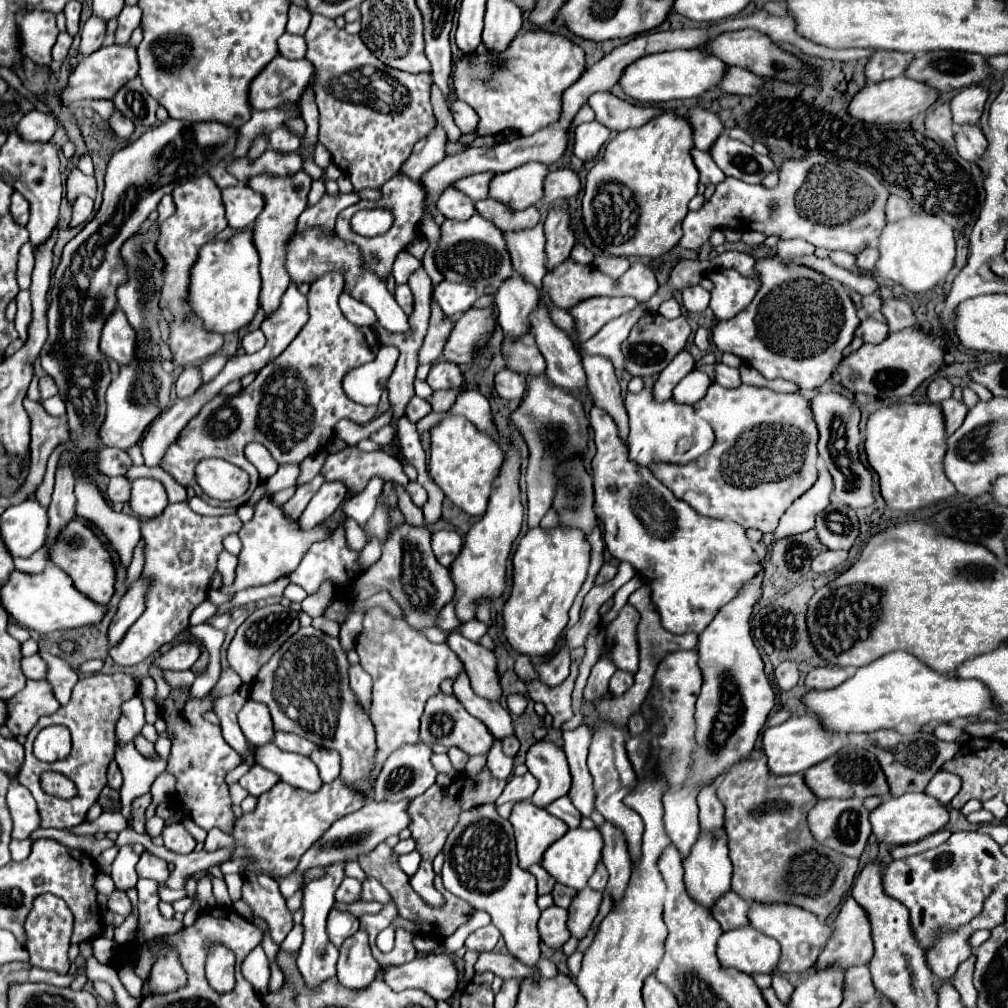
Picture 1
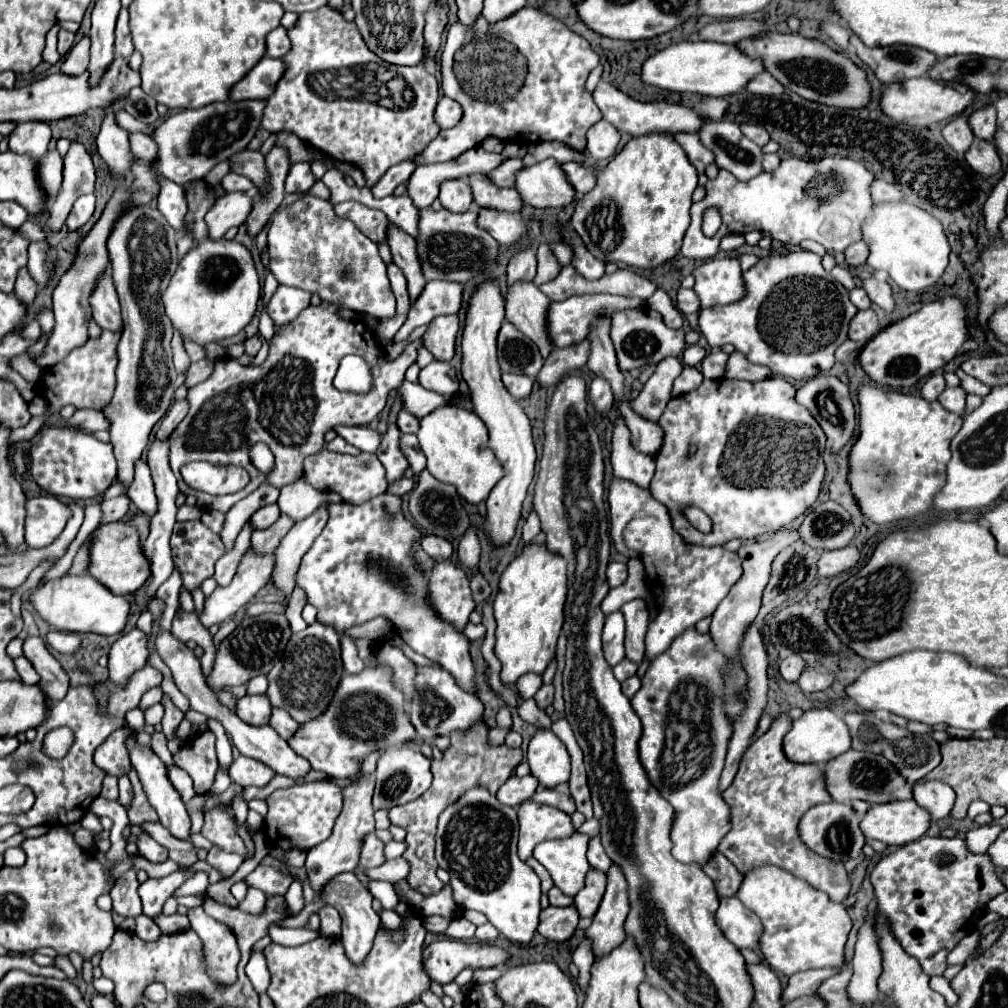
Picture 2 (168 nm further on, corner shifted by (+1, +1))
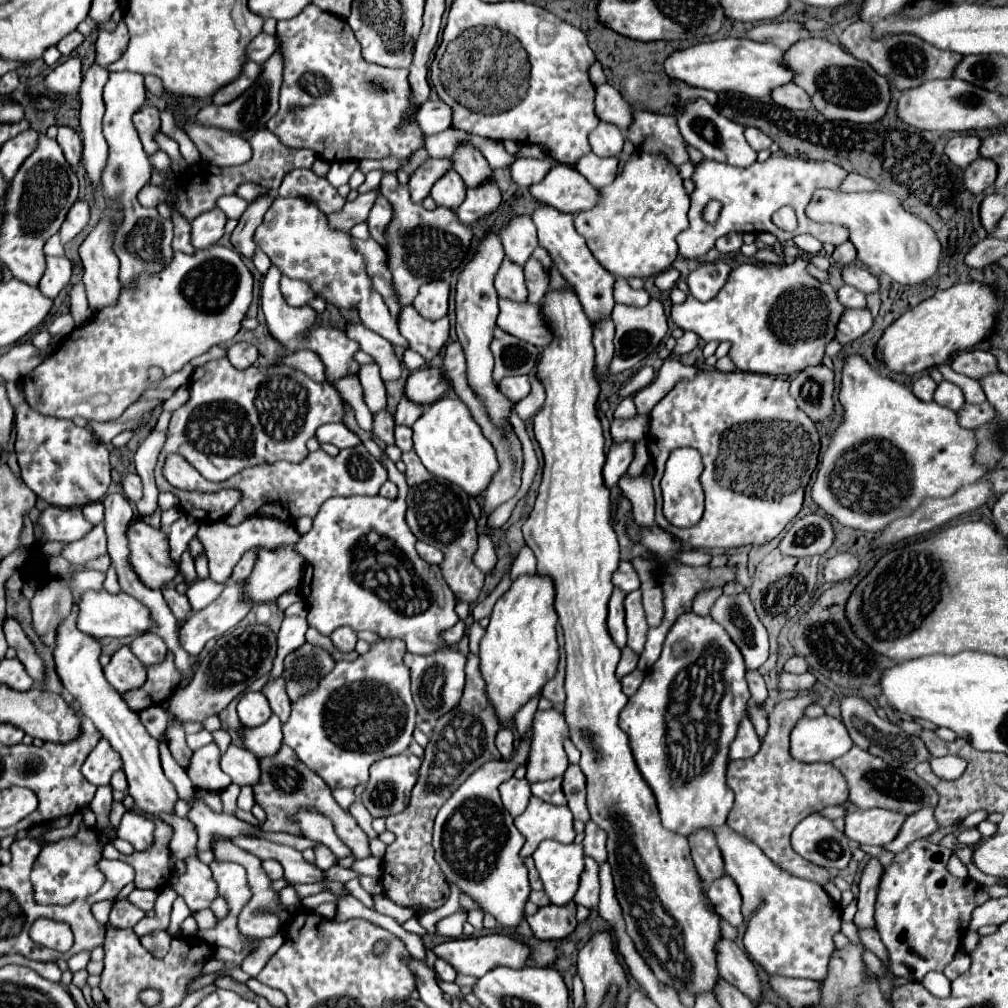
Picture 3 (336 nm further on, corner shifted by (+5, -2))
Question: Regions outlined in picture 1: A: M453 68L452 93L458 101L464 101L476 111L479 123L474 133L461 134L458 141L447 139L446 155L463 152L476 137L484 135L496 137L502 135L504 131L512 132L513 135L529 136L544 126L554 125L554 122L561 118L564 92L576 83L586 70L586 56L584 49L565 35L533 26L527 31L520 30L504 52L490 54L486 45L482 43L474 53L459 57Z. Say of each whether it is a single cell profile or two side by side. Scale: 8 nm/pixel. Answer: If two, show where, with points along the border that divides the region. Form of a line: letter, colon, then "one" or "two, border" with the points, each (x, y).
A: one

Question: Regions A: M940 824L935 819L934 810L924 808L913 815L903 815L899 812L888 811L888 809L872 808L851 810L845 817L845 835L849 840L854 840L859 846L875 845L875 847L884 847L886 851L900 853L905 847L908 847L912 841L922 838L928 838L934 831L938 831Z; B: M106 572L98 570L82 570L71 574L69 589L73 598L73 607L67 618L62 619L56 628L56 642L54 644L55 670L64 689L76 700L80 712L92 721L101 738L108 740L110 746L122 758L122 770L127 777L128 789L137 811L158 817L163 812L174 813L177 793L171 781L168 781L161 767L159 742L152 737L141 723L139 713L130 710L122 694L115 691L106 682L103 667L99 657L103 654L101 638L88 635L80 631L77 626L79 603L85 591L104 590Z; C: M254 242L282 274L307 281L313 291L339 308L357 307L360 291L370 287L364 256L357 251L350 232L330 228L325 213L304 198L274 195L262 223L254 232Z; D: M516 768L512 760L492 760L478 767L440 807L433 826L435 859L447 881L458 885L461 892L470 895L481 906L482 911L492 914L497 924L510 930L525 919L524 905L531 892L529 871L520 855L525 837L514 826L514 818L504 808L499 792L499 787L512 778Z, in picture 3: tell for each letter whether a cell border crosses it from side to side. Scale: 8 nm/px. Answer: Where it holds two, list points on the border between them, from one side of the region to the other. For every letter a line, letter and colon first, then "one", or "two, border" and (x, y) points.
A: two, border (906, 816), (895, 836), (882, 846)
B: one
C: one
D: one

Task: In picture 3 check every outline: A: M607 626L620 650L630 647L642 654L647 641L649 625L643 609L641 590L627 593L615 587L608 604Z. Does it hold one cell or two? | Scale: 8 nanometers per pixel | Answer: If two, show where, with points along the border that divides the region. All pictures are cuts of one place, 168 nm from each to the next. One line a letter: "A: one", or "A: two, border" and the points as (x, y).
A: two, border (627, 594), (623, 603), (627, 645)

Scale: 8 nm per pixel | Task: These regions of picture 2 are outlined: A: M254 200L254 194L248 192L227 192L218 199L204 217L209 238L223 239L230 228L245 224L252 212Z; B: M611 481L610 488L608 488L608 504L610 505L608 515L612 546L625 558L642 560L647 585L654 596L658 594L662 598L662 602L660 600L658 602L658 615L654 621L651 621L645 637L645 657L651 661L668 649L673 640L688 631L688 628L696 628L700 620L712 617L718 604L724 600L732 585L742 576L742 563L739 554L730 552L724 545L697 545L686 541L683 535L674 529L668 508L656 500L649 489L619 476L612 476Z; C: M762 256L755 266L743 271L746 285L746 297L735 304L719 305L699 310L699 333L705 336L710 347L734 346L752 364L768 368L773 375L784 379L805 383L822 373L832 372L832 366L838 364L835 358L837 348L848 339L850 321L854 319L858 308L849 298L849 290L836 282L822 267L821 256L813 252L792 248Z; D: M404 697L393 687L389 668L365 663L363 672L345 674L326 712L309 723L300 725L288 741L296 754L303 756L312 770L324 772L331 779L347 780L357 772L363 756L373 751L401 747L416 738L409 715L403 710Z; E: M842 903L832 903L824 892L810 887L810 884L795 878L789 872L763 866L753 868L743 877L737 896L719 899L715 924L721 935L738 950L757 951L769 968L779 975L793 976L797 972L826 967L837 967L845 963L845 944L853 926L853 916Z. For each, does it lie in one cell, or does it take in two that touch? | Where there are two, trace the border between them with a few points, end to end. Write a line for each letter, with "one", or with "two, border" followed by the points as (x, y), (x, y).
A: one
B: one
C: one
D: one
E: two, border (737, 896), (759, 919), (763, 927), (763, 932), (759, 938), (758, 951)

